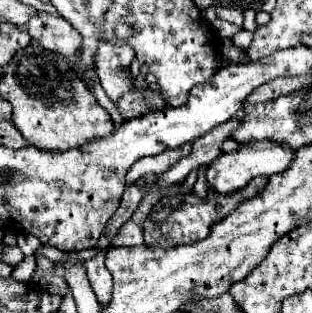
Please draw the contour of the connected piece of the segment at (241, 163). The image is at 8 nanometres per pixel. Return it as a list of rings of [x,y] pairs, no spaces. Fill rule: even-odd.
[[[244,143],[232,153],[220,153],[210,165],[206,165],[204,177],[206,177],[206,185],[210,189],[214,189],[216,193],[232,195],[260,175],[270,177],[278,171],[284,171],[284,167],[288,167],[288,163],[292,163],[290,147],[280,147],[278,143]]]

